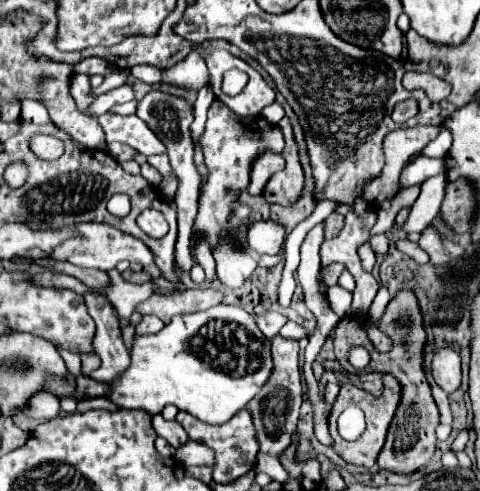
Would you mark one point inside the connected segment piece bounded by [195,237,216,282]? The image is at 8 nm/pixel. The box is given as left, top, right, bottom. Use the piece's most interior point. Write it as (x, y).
(203, 255)

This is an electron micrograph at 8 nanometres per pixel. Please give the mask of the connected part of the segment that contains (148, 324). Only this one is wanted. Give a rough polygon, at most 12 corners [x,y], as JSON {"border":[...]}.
{"border":[[145,315],[135,335],[157,333],[165,327],[159,317]]}

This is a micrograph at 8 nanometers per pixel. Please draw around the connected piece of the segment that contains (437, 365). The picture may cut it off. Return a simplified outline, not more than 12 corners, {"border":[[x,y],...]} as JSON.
{"border":[[439,349],[431,373],[445,393],[461,387],[461,359]]}

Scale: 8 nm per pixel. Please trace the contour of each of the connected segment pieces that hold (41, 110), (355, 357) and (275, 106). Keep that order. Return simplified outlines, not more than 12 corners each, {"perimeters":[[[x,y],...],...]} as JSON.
{"perimeters":[[[21,101],[27,123],[49,125],[49,113],[41,103]],[[361,345],[347,353],[355,369],[369,365],[369,351]],[[274,102],[260,115],[276,125],[282,119],[282,106]]]}

